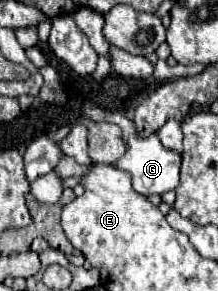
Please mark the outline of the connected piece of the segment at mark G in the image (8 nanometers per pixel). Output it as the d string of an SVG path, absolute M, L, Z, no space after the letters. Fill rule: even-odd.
M84 106L82 108L82 122L90 122L90 120L104 120L104 122L114 122L122 128L122 138L126 142L126 154L116 162L116 166L122 170L128 170L132 174L132 186L138 194L146 196L146 194L164 194L168 190L174 190L178 186L178 172L180 172L180 154L166 150L156 134L150 134L148 138L140 138L134 122L128 120L124 114L120 112L110 112L98 106Z

